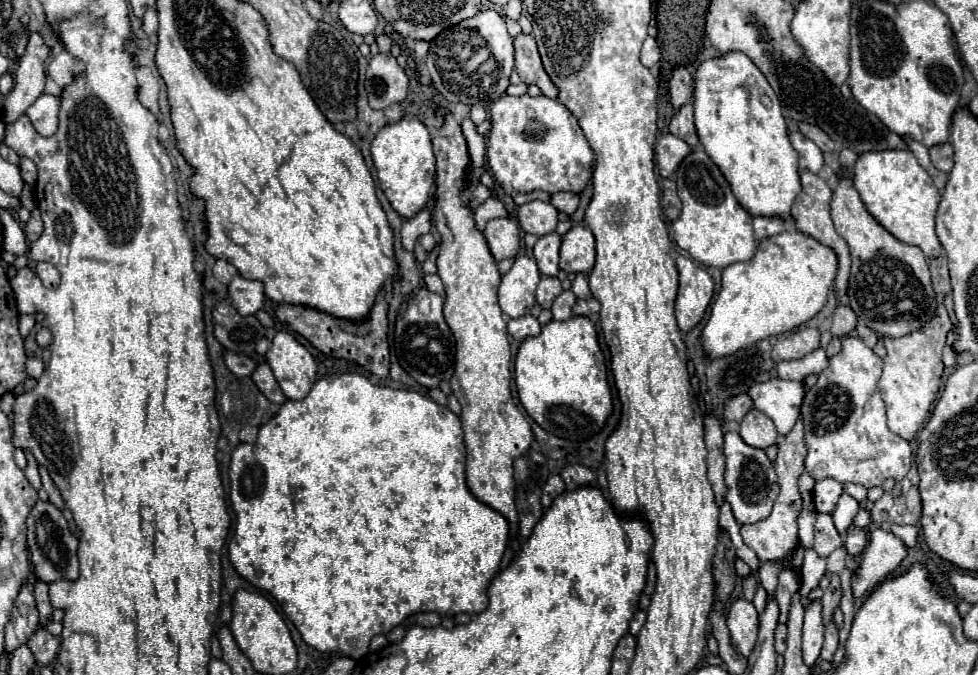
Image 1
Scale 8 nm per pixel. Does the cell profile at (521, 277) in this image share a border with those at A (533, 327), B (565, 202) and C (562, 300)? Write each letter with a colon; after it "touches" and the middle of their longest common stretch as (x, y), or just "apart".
A: touches (519, 317)
B: apart
C: apart

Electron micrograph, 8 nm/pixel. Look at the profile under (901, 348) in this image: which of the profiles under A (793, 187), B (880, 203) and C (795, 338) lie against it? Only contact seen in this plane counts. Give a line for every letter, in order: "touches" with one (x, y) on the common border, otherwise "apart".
A: apart
B: touches (936, 256)
C: apart

